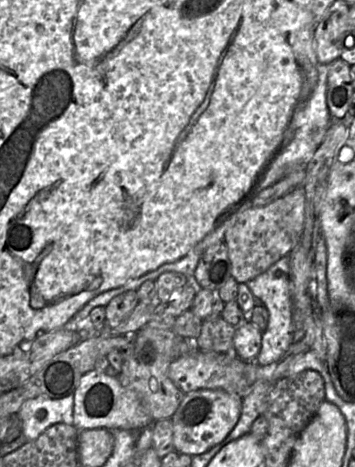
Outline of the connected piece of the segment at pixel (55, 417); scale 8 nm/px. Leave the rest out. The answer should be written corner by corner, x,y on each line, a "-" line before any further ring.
73,394
61,399
37,397
26,400
18,412
23,436
33,441
54,424
73,425
73,401

